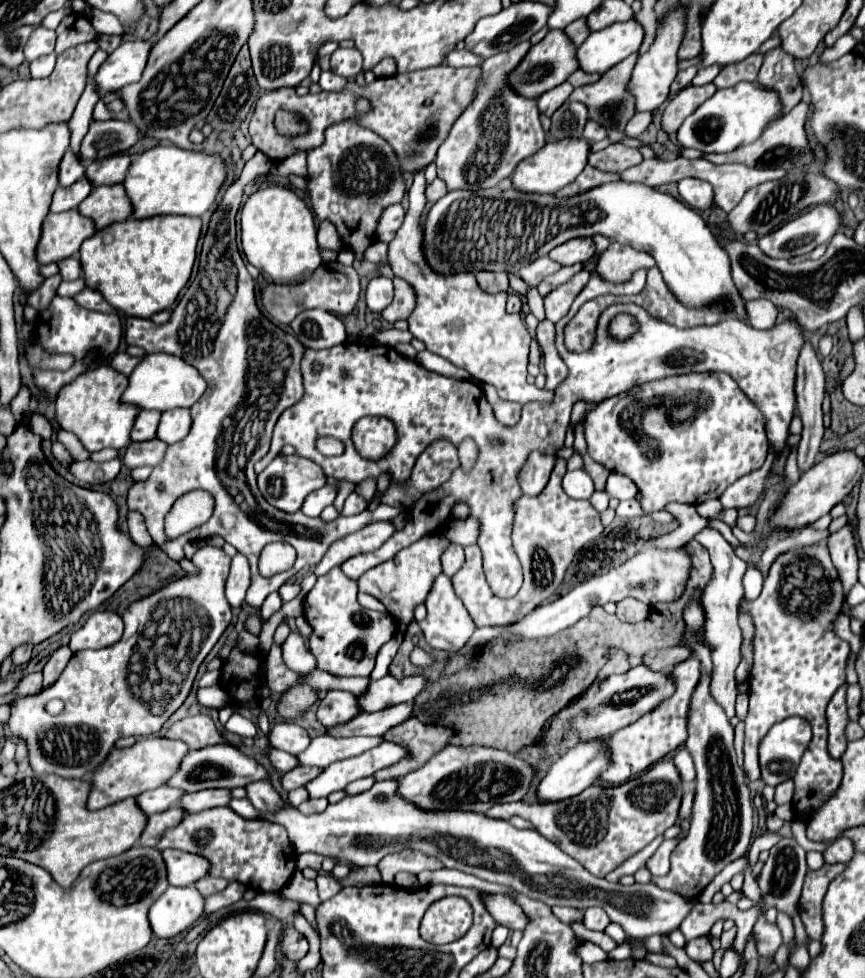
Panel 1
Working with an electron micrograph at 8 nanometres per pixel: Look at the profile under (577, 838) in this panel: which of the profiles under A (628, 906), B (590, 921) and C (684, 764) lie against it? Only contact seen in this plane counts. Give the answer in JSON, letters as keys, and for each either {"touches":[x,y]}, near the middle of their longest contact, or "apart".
{"A":{"touches":[568,853]},"B":"apart","C":{"touches":[677,771]}}

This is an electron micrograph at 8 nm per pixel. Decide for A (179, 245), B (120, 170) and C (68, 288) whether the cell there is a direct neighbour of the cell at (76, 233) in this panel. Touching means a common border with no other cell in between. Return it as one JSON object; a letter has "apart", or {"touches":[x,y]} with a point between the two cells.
{"A":{"touches":[84,241]},"B":"apart","C":"apart"}

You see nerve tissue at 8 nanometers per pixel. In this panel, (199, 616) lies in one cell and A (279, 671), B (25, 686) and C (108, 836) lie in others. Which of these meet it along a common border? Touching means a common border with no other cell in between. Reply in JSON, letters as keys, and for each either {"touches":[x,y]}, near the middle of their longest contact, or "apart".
{"A":"apart","B":{"touches":[27,694]},"C":{"touches":[65,778]}}

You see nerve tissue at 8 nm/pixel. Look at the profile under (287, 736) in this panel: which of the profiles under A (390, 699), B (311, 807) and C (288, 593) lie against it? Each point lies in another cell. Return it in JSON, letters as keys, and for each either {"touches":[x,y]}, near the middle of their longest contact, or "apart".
{"A":"apart","B":"apart","C":"apart"}

